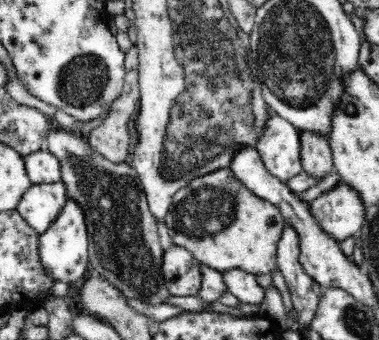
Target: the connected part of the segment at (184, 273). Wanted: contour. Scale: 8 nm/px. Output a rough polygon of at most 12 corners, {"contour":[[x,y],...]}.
{"contour":[[178,245],[165,250],[163,276],[173,296],[197,296],[201,264]]}

